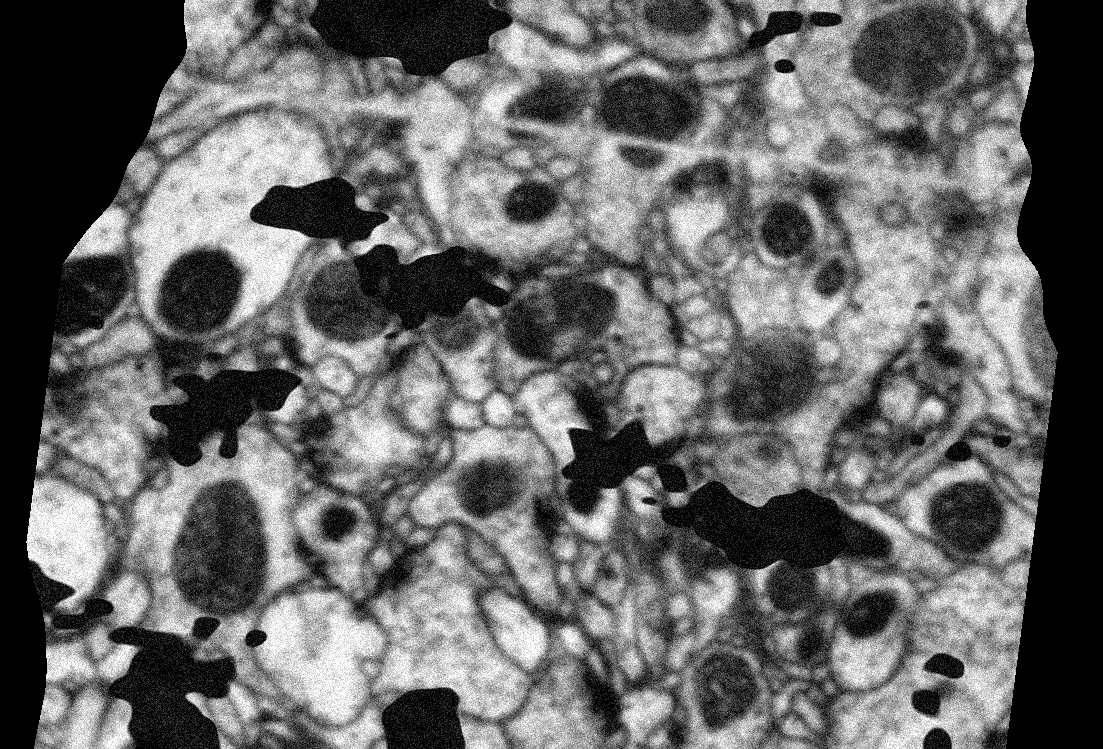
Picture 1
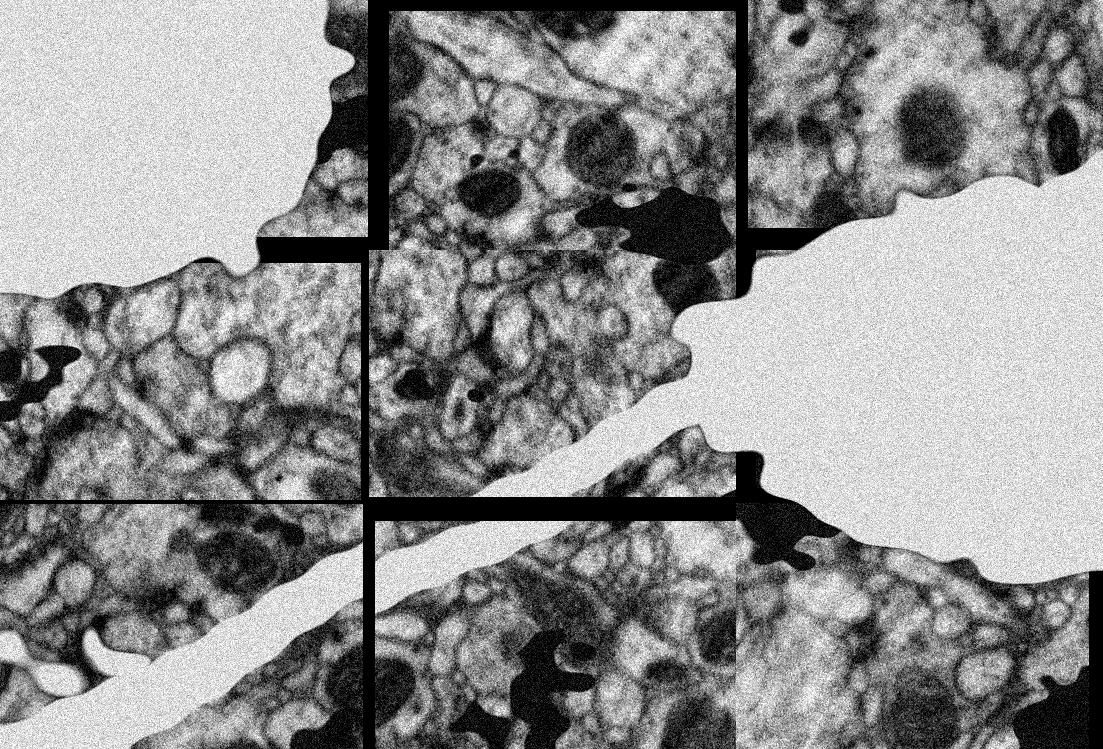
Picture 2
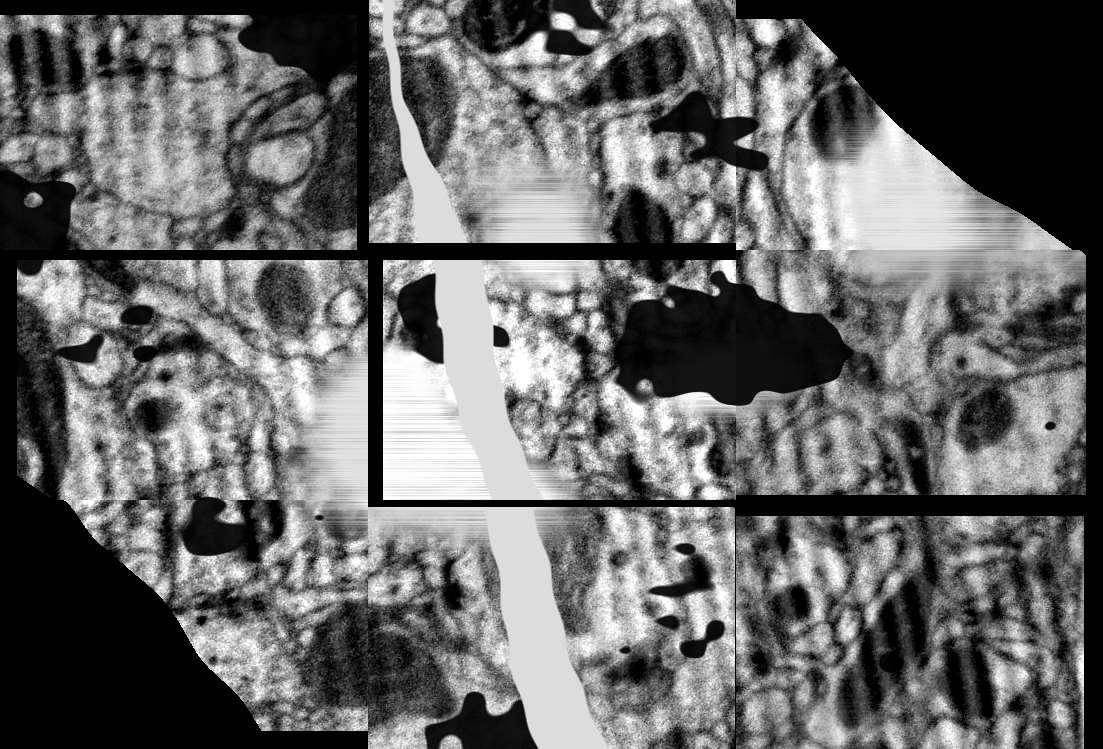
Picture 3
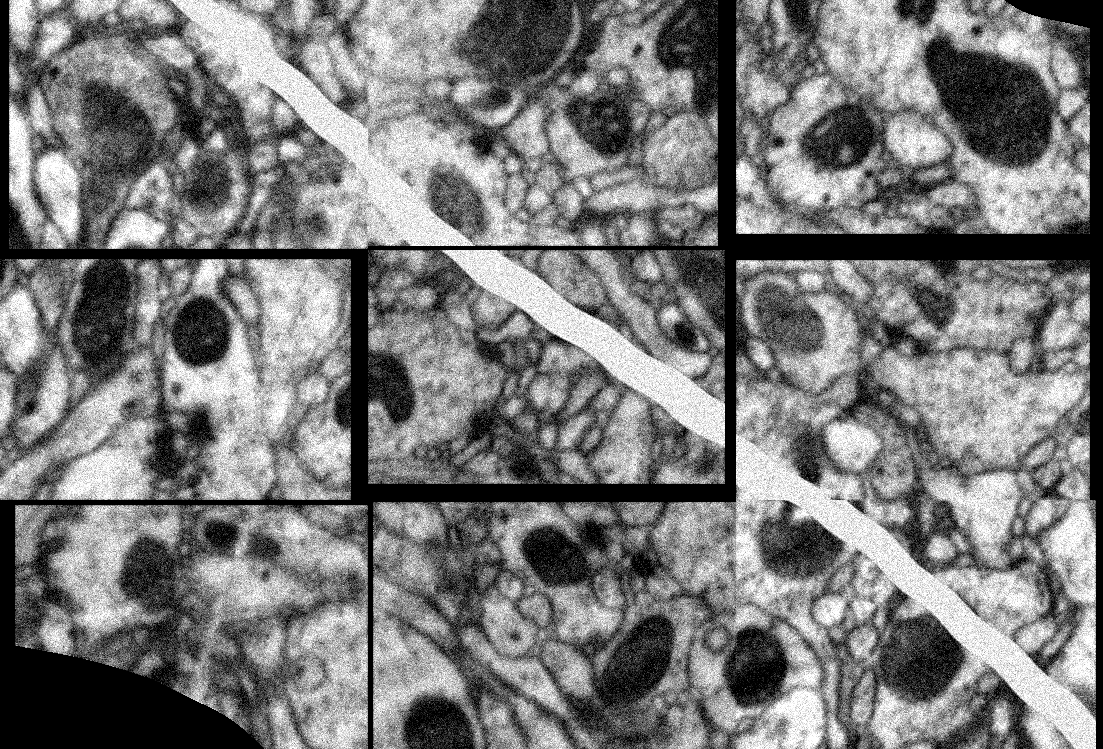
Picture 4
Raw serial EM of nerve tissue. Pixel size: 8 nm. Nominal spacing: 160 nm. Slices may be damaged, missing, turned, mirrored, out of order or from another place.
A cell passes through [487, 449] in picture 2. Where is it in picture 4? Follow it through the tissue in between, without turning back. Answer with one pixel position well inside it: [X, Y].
[570, 279]

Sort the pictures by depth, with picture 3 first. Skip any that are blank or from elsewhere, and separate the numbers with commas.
3, 4, 2, 1

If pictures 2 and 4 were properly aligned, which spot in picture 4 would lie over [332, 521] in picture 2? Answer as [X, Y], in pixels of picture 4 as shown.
[791, 286]

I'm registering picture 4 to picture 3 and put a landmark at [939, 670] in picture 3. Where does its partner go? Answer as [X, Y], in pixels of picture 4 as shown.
[48, 353]

